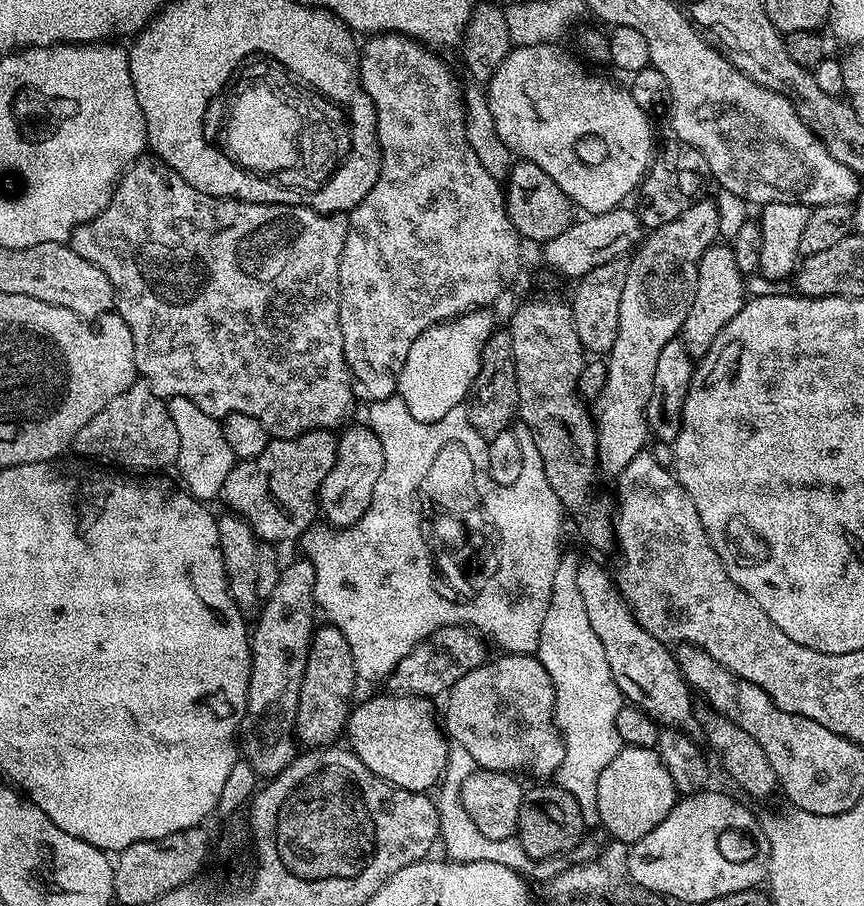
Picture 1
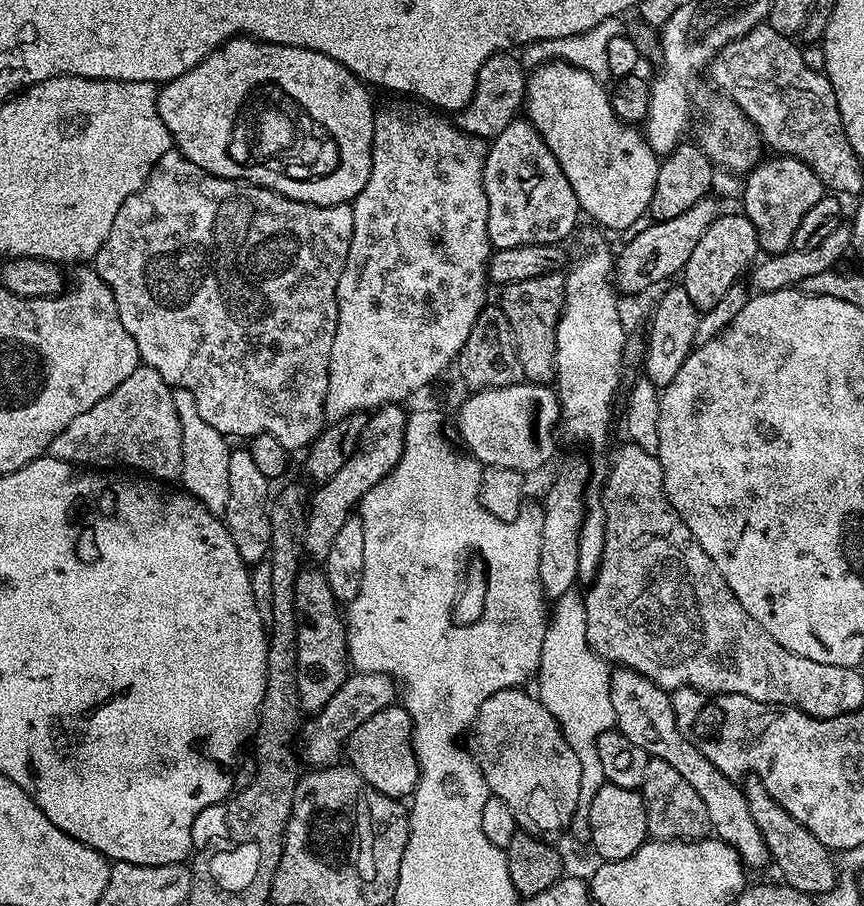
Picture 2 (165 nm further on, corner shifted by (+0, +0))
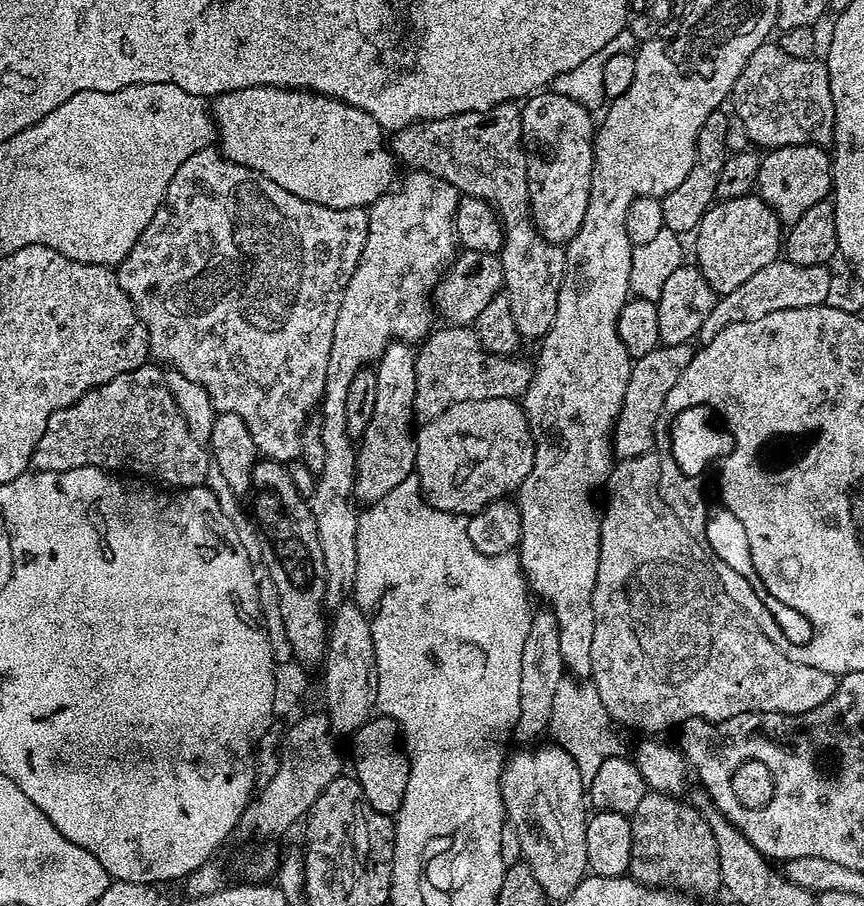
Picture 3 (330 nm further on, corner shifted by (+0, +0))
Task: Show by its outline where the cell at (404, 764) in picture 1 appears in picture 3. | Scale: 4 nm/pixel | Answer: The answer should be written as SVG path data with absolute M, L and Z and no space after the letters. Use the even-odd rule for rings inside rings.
M376 714L369 718L358 731L351 733L350 740L352 740L353 768L351 771L366 794L366 802L370 802L374 810L394 814L402 806L402 798L406 794L406 782L408 781L408 754L402 747L400 727L388 716Z

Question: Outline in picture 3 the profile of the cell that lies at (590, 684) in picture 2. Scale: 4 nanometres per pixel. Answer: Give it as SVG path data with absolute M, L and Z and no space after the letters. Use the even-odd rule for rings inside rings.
M565 678L558 682L558 690L554 690L554 710L550 725L550 736L574 758L574 766L578 766L578 774L584 781L590 781L598 774L606 757L600 752L617 755L616 736L612 733L614 721L608 717L606 706L602 706L602 698L598 698L598 690L590 682L581 682L576 678Z

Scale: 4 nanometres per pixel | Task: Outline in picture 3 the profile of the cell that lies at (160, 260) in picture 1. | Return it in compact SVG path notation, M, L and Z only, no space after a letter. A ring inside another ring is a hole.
M209 146L198 150L198 154L190 154L190 158L186 158L186 162L178 166L174 178L170 178L170 186L159 210L154 218L150 218L150 226L142 230L138 242L134 242L130 254L126 254L124 261L115 269L115 274L118 286L122 286L140 315L140 321L146 326L149 353L155 359L157 356L161 365L177 368L179 372L186 374L186 378L198 382L198 386L202 386L206 394L210 394L210 402L217 413L238 414L238 418L246 422L246 430L250 430L250 438L254 438L254 446L261 457L291 462L300 455L302 430L324 399L326 365L330 362L330 345L334 342L338 306L342 306L342 294L350 282L350 274L354 274L358 258L362 258L362 246L366 246L367 233L368 214L365 209L331 208L306 202L306 198L298 198L298 194L282 190L282 186L270 182L270 178L246 166L238 166L234 160L226 159L223 152Z

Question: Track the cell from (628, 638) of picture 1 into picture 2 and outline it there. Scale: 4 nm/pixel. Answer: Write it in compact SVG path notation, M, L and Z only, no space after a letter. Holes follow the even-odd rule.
M620 666L612 672L610 702L614 702L616 731L626 734L630 742L642 746L649 757L656 757L674 766L694 786L695 793L702 798L707 813L710 814L711 831L717 839L726 841L739 854L745 869L760 868L764 863L767 865L770 860L768 847L750 814L743 787L737 781L726 778L722 770L718 770L718 766L714 766L714 762L710 762L710 758L699 752L695 743L678 730L671 695L633 668Z

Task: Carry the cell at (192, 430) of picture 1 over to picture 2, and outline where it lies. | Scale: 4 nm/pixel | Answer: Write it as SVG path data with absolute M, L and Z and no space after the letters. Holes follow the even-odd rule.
M185 388L173 391L174 410L178 410L178 422L182 426L182 470L179 483L183 491L193 496L210 514L223 517L226 502L230 502L230 447L229 437L223 436L210 422L198 414L198 405L194 403L194 394Z

